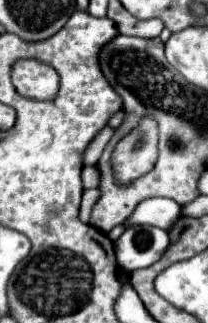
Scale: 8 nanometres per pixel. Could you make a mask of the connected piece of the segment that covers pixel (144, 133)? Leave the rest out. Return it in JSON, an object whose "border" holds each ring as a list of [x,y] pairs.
{"border":[[[145,118],[131,134],[127,134],[111,156],[117,182],[129,184],[147,174],[157,162],[158,141],[158,126],[151,118]]]}

